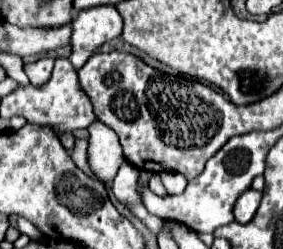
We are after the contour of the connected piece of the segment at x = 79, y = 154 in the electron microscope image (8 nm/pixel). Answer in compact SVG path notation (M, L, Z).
M76 139L74 149L70 151L70 157L72 157L72 161L76 161L76 165L80 169L84 169L84 173L90 173L88 163L86 163L86 147L88 147L88 141L86 139Z

